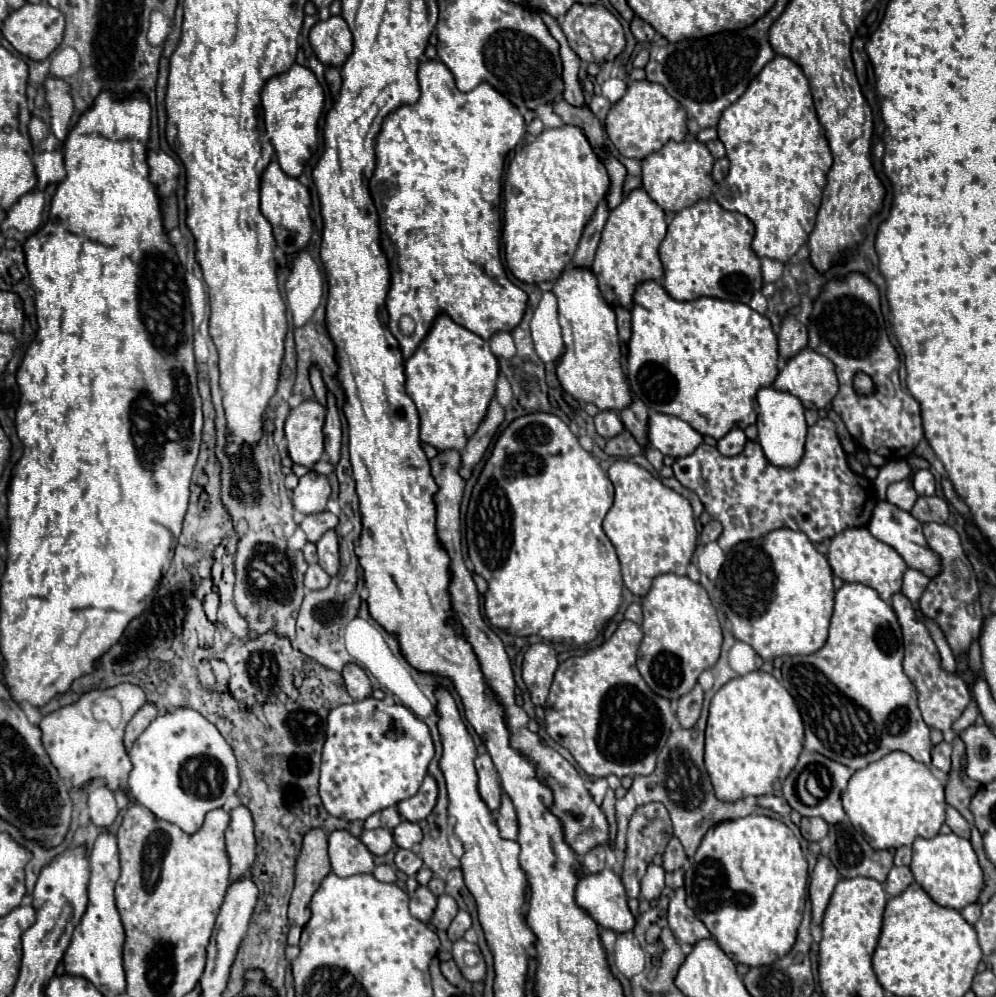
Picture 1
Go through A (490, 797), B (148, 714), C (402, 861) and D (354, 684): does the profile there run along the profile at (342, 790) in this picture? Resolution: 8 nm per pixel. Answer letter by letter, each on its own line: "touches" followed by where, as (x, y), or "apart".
A: apart
B: apart
C: apart
D: touches (361, 700)

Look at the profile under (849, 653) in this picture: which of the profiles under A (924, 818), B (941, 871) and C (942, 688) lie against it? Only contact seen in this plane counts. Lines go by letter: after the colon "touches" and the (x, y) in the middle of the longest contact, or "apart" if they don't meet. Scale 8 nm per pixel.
A: touches (890, 752)
B: apart
C: touches (903, 669)

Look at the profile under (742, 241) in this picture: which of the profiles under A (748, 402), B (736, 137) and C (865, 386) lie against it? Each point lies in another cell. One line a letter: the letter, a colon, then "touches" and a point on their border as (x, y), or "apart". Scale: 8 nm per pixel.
A: touches (699, 296)
B: touches (747, 218)
C: apart

